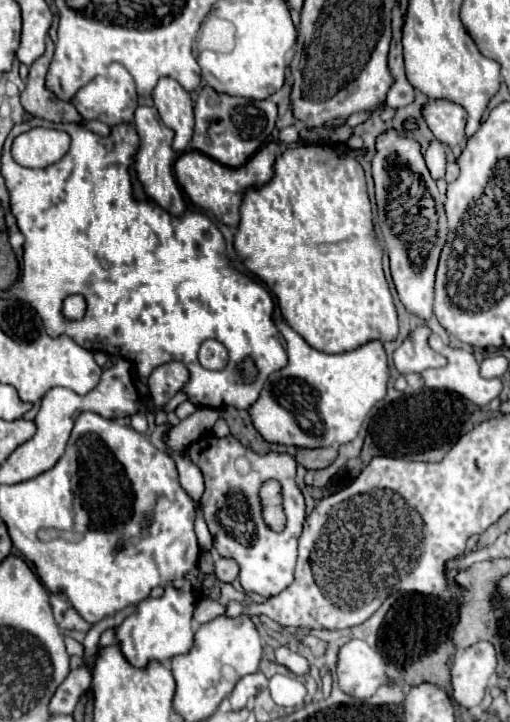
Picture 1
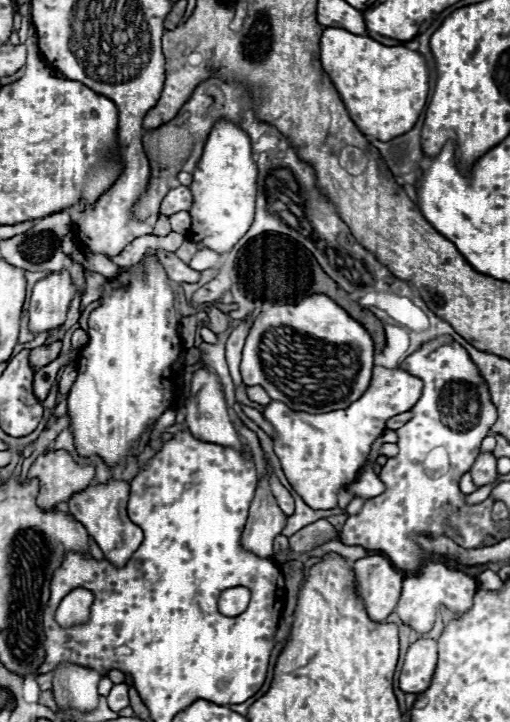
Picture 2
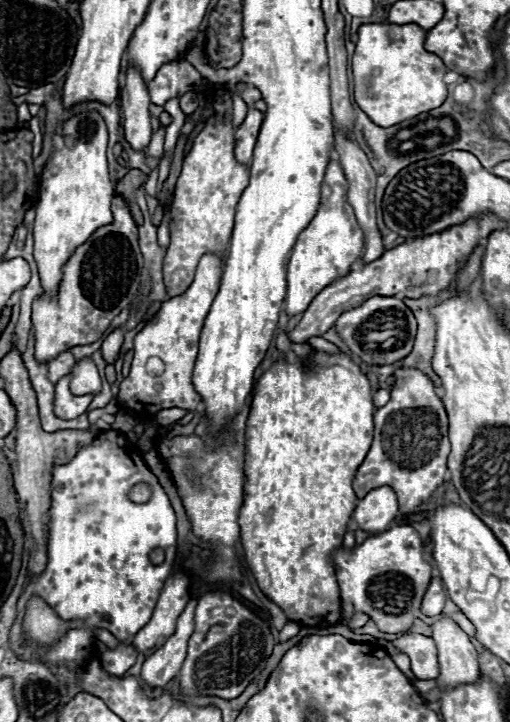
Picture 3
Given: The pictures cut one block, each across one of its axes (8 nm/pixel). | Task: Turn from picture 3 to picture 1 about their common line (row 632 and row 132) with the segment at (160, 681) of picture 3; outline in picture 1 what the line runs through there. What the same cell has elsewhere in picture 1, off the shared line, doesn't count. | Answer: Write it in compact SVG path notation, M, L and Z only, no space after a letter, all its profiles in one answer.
M160 78L152 92L152 100L164 126L174 130L172 140L174 152L182 154L188 148L194 130L194 112L190 94L176 80Z

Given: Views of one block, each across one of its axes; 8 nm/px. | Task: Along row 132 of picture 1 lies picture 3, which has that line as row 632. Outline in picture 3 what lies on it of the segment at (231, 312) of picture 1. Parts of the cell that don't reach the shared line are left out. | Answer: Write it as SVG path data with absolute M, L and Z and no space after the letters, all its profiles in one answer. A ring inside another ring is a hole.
M106 430L96 434L88 446L78 448L78 454L68 464L56 464L52 468L46 570L26 586L18 600L16 622L10 630L10 648L20 660L48 662L64 666L70 672L80 672L94 652L94 630L104 628L118 640L126 640L150 620L154 602L172 572L176 556L176 514L156 476L132 448L120 432ZM136 484L148 484L152 488L148 502L136 504L128 498ZM158 544L166 548L166 562L152 566L148 554ZM28 594L44 598L62 620L82 620L84 626L72 628L50 652L22 648L20 622Z

